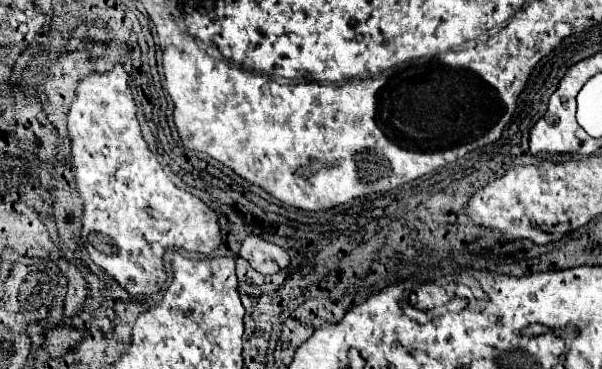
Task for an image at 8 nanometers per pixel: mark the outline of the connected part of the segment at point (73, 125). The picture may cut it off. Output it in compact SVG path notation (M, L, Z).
M121 63L111 71L91 71L77 83L75 99L67 113L67 131L71 137L71 165L77 171L75 187L83 199L81 243L107 275L111 275L131 295L151 295L165 283L163 253L167 247L199 251L209 255L221 243L217 215L195 195L179 189L163 171L157 157L149 151L135 119L135 101L127 85L127 73Z

